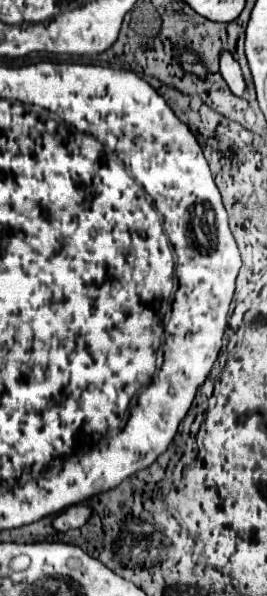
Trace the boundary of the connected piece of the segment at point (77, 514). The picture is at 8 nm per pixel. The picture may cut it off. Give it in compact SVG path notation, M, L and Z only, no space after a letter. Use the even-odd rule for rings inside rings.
M72 505L66 511L58 513L52 521L52 527L60 533L68 531L68 529L76 529L82 527L90 517L90 507L88 505Z

